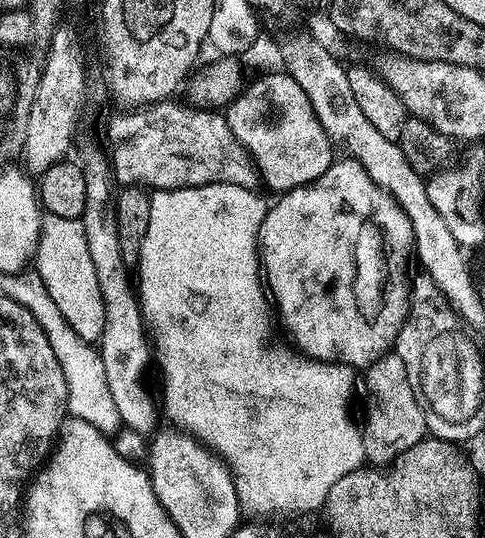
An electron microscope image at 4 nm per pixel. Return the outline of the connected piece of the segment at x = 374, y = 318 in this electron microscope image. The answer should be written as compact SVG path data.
M348 157L338 158L314 183L296 187L284 192L277 204L270 206L265 212L265 220L257 234L259 244L259 259L263 264L263 279L267 284L268 294L275 304L275 311L281 314L281 323L289 330L293 338L292 346L301 355L310 359L318 359L322 363L348 363L354 369L369 367L376 359L390 354L391 348L397 342L397 334L409 312L409 286L407 275L405 279L405 266L411 263L413 251L413 231L410 222L398 205L385 191L379 189L367 171L354 159Z

